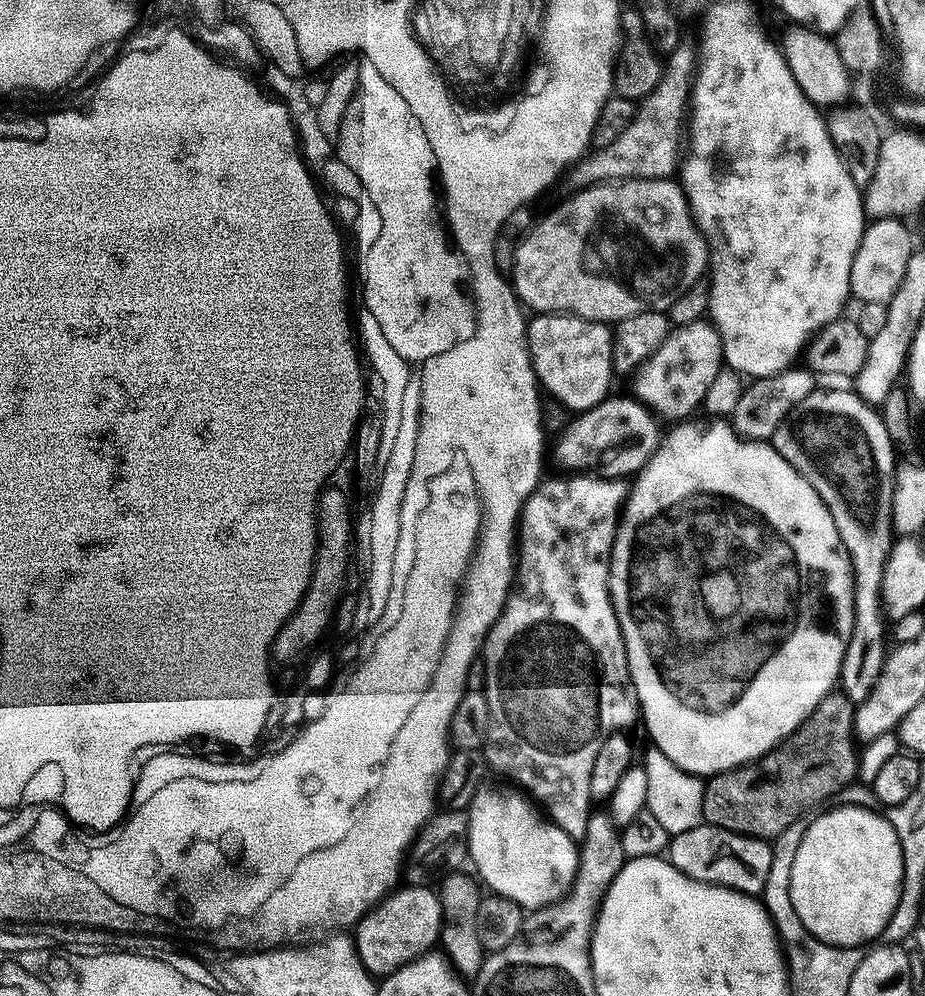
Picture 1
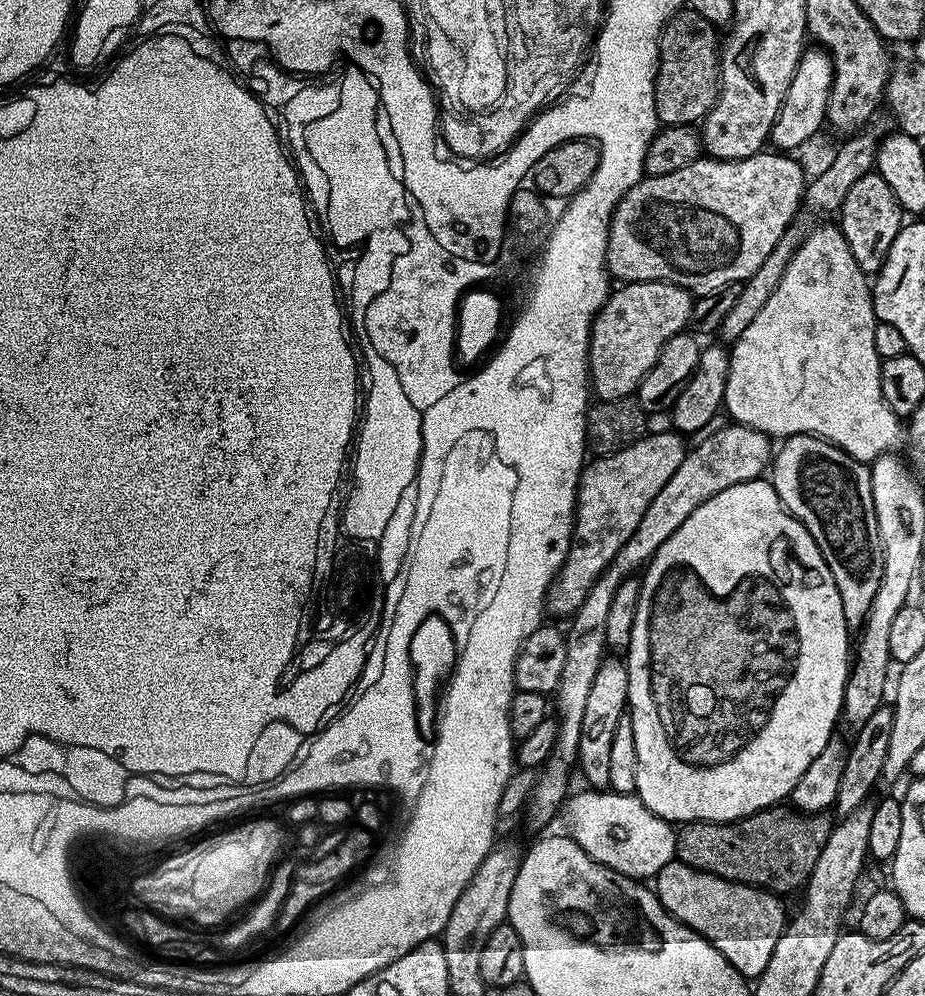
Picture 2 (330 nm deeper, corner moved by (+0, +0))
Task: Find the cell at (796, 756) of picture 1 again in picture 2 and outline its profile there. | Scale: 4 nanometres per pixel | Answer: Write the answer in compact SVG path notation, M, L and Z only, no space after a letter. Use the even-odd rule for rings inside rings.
M766 808L734 824L685 824L676 834L676 859L700 872L763 888L765 892L785 894L803 889L818 854L822 854L822 846L830 838L834 820L828 814L801 814L785 808Z

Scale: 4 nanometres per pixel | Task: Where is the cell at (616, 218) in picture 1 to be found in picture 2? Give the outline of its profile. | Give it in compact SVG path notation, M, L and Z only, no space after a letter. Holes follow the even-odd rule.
M761 150L753 156L747 156L741 160L714 160L711 158L697 158L693 164L682 166L682 170L674 170L674 174L662 174L661 176L645 175L628 193L616 203L616 209L612 212L612 220L608 224L608 271L620 282L633 284L634 282L670 282L688 289L693 294L705 292L717 292L728 284L740 284L748 280L766 258L770 258L770 250L778 246L778 238L796 219L796 213L801 211L802 201L806 191L806 175L804 168L795 160L795 155L785 154L780 150Z

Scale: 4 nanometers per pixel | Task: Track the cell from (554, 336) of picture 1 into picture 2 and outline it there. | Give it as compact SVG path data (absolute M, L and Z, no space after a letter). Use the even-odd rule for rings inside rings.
M655 280L654 282L625 283L613 291L608 300L600 307L596 321L592 324L592 337L586 345L586 367L590 373L590 388L601 401L628 400L637 391L646 374L659 361L663 347L670 338L683 333L692 319L693 293L688 289Z

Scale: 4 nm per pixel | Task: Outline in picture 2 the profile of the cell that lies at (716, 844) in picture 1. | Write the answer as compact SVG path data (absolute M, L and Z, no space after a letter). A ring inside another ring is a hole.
M674 859L654 878L654 891L662 906L678 922L706 938L746 978L755 978L766 970L778 938L784 934L786 915L779 895L751 888L709 872L700 872Z

